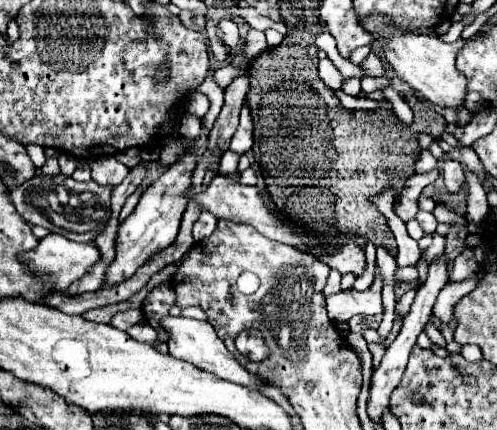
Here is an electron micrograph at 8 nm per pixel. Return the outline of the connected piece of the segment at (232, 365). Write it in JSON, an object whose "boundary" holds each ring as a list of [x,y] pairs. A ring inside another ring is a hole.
{"boundary":[[[167,314],[165,318],[161,318],[161,328],[169,334],[169,340],[167,340],[167,346],[169,346],[169,354],[173,358],[181,358],[181,360],[187,360],[191,362],[193,366],[201,368],[201,370],[207,370],[207,372],[213,372],[215,376],[223,378],[223,380],[229,380],[229,382],[237,382],[237,384],[243,384],[243,386],[249,386],[249,388],[255,388],[261,384],[261,380],[253,374],[249,374],[235,358],[233,354],[225,348],[223,340],[217,336],[215,328],[209,326],[209,322],[201,322],[201,320],[195,320],[195,318],[185,318],[185,316],[171,316]]]}

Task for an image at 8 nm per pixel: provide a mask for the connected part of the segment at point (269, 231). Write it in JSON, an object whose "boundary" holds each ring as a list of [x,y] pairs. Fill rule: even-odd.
{"boundary":[[[217,174],[217,176],[211,180],[211,184],[205,186],[199,194],[195,194],[195,192],[193,192],[193,186],[191,186],[191,188],[185,192],[185,198],[187,198],[187,200],[193,198],[193,200],[201,206],[201,210],[209,210],[209,212],[215,214],[217,218],[233,220],[233,222],[239,222],[239,224],[249,224],[249,226],[253,226],[257,232],[261,232],[263,236],[267,236],[267,238],[271,238],[271,240],[279,240],[279,242],[283,242],[283,244],[291,244],[291,246],[295,246],[295,248],[299,248],[299,250],[307,250],[303,236],[295,234],[293,230],[287,230],[285,224],[269,212],[269,208],[265,206],[263,198],[261,198],[261,192],[259,192],[255,186],[235,184],[235,182],[231,182],[229,178]]]}

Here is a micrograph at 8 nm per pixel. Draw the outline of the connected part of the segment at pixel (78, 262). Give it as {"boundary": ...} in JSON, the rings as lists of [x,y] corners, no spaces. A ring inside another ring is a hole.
{"boundary":[[[47,234],[39,246],[35,250],[29,250],[21,256],[21,262],[29,266],[31,272],[37,272],[37,274],[47,274],[51,276],[51,280],[55,282],[55,290],[57,292],[65,292],[67,286],[75,280],[75,278],[81,278],[95,262],[99,262],[101,254],[97,250],[97,246],[93,242],[71,242],[67,238],[63,238],[61,234]]]}

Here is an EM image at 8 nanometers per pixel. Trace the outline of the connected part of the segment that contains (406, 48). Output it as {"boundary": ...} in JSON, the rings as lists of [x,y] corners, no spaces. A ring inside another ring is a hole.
{"boundary":[[[369,14],[365,18],[359,18],[359,24],[363,26],[363,30],[371,32],[377,42],[381,42],[383,56],[397,72],[397,76],[405,80],[413,90],[417,90],[423,98],[445,108],[459,108],[463,104],[463,98],[467,94],[467,80],[455,68],[455,56],[465,44],[463,38],[447,44],[435,34],[417,34],[407,28],[395,26],[387,22],[385,14]]]}

